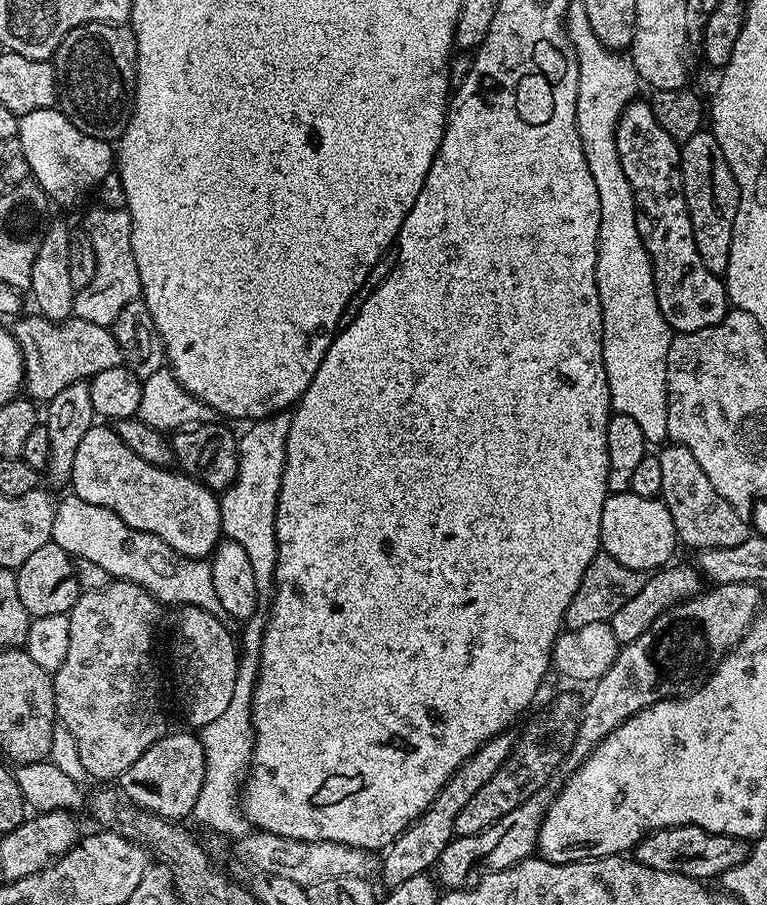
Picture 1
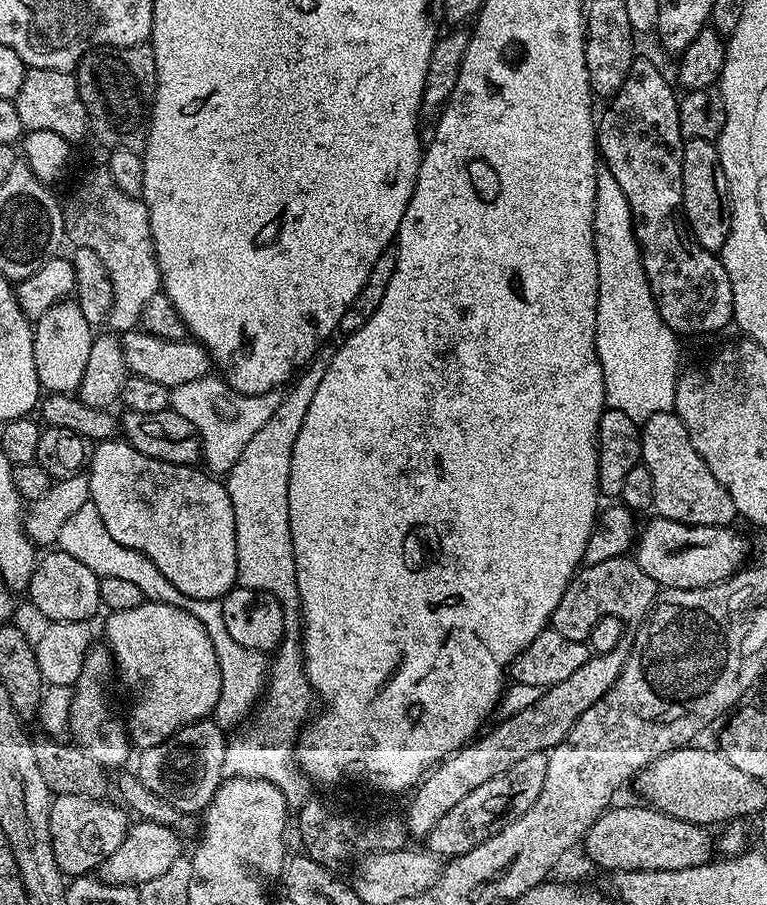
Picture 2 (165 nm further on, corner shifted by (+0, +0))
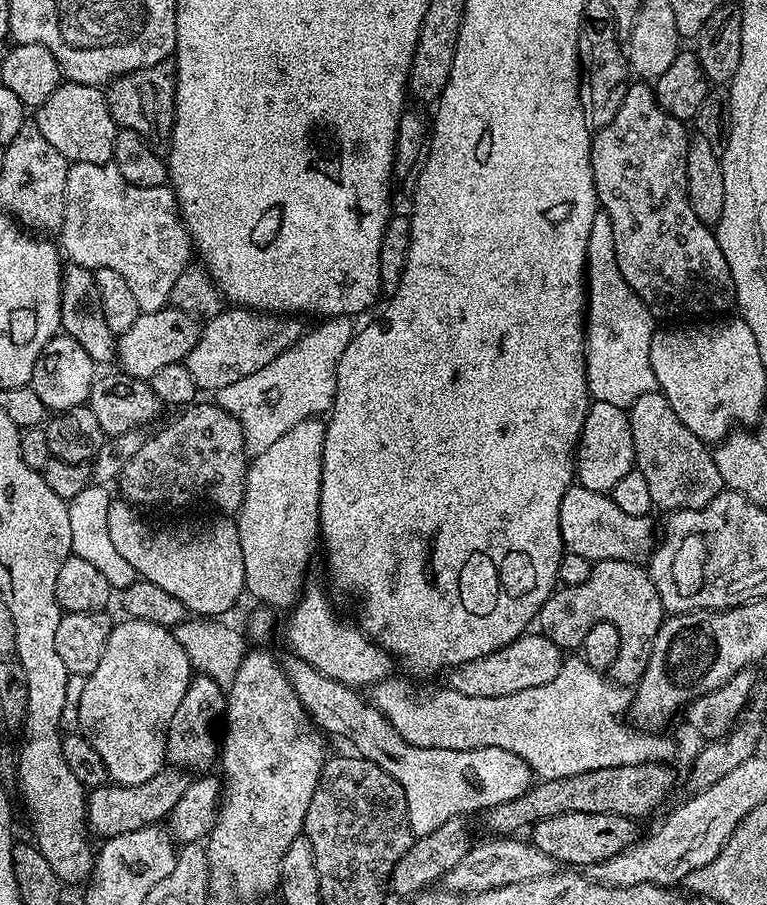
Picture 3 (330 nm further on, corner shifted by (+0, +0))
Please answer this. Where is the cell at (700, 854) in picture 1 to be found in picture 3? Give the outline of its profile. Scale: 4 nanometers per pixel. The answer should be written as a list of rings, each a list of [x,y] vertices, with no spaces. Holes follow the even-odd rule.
[[[564,813],[538,821],[531,829],[531,843],[550,854],[560,866],[587,866],[606,862],[637,843],[637,821],[614,813]]]

